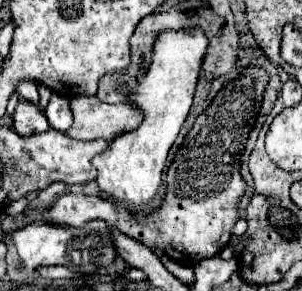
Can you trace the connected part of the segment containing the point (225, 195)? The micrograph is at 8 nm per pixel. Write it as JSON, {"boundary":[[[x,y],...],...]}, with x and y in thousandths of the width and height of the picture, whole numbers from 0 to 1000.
{"boundary":[[[828,227],[801,261],[748,289],[702,357],[656,399],[636,447],[623,454],[609,495],[596,502],[570,570],[556,577],[556,639],[543,694],[523,722],[477,742],[430,735],[411,708],[377,701],[331,674],[285,674],[265,660],[205,667],[159,722],[139,729],[139,749],[159,770],[225,770],[272,777],[298,756],[351,756],[384,790],[417,811],[483,838],[536,852],[576,900],[603,914],[656,914],[662,893],[722,880],[762,832],[762,790],[775,784],[788,742],[781,687],[808,667],[808,619],[795,605],[795,522],[808,515],[821,454],[834,447],[848,392],[861,378],[868,323],[881,302],[887,261],[874,241]]]}

